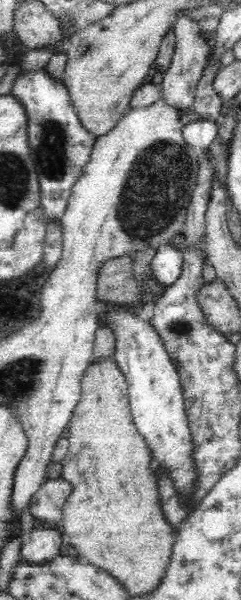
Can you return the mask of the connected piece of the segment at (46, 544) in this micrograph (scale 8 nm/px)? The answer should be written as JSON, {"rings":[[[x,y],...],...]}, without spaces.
{"rings":[[[33,530],[21,535],[21,558],[26,562],[47,563],[49,559],[60,555],[60,546],[65,538],[53,530]]]}

